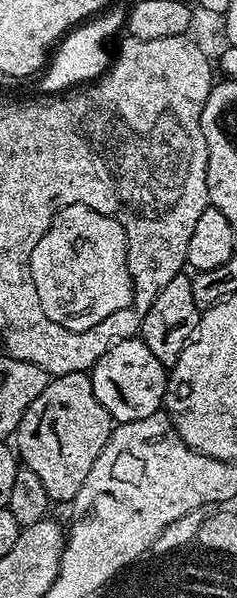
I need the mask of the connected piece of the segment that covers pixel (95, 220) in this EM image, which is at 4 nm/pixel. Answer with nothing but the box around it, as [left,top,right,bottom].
[29,203,133,332]

